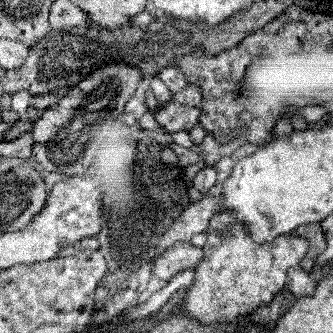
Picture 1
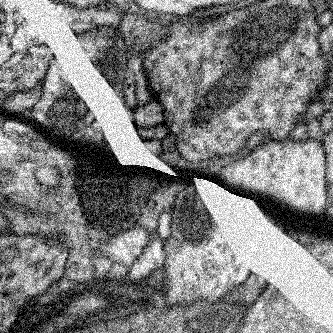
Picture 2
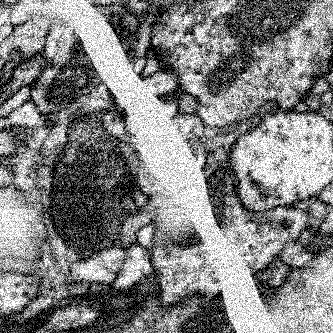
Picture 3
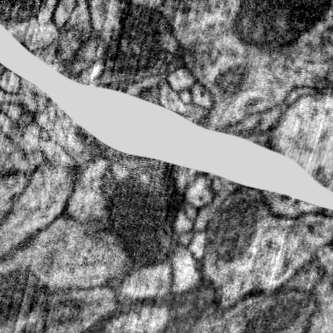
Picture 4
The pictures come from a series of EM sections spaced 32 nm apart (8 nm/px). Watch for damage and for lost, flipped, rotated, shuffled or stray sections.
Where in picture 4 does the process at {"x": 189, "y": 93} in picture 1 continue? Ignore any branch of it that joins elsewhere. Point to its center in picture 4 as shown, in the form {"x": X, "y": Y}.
{"x": 182, "y": 79}

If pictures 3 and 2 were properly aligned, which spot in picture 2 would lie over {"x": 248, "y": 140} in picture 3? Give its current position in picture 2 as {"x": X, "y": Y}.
{"x": 236, "y": 172}

